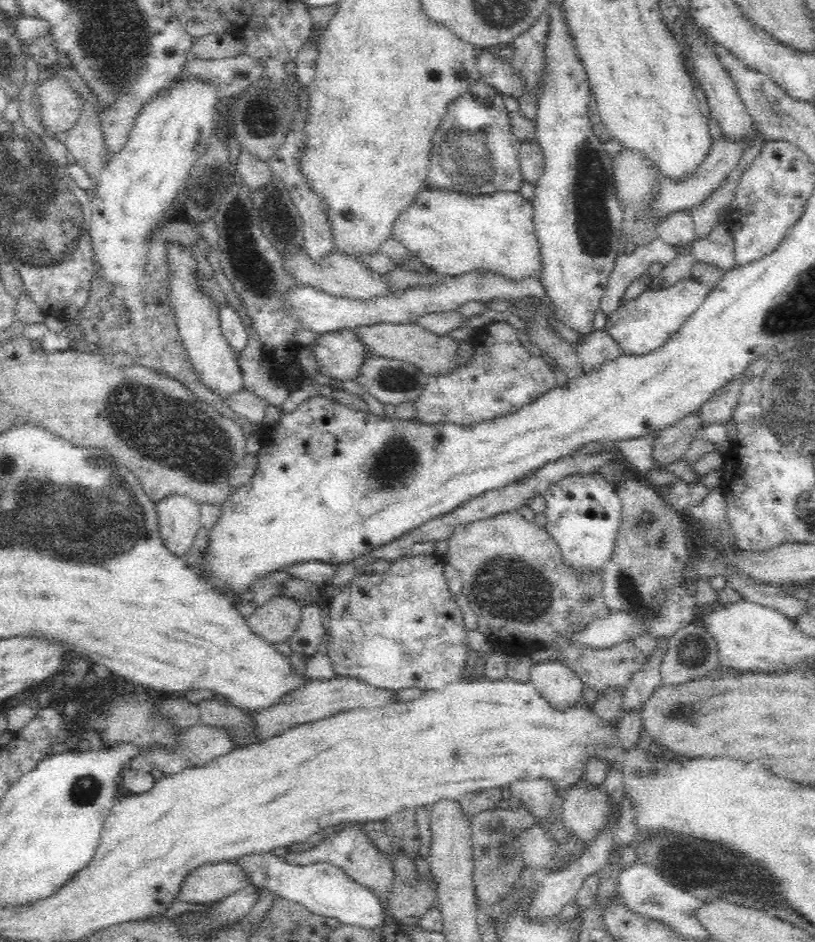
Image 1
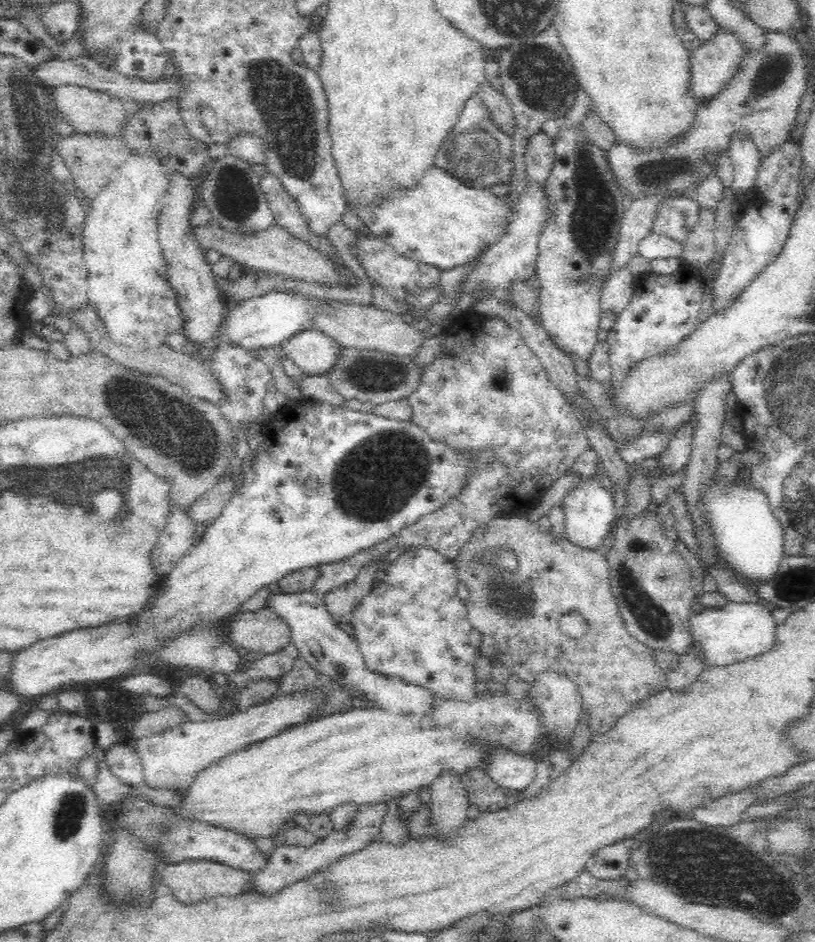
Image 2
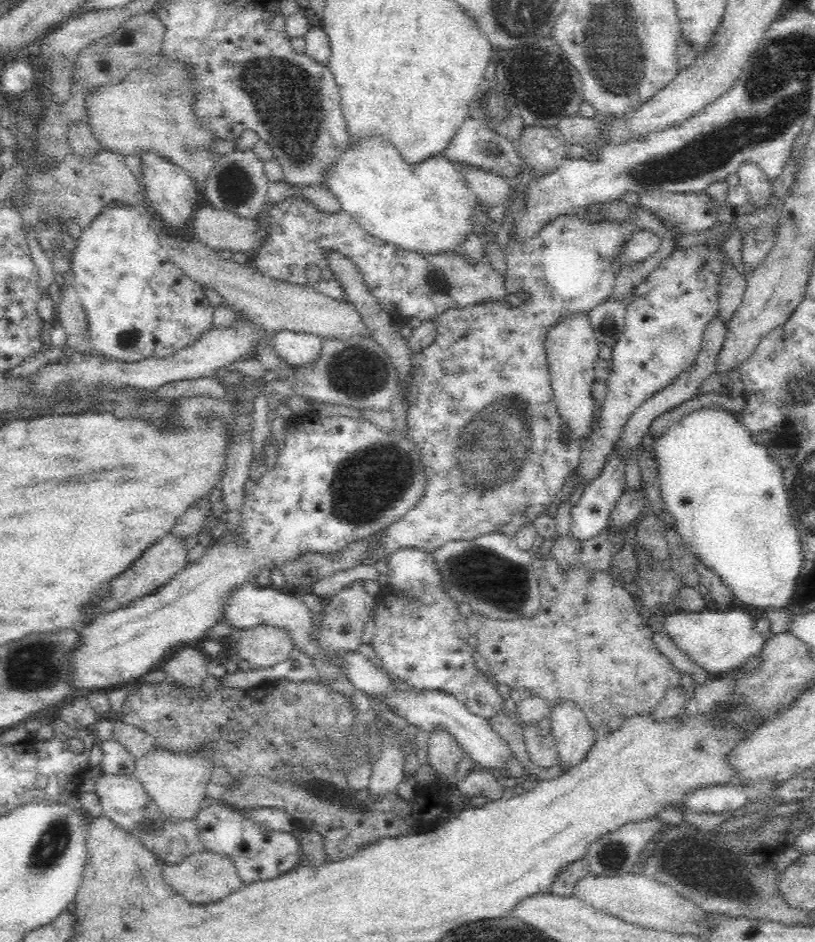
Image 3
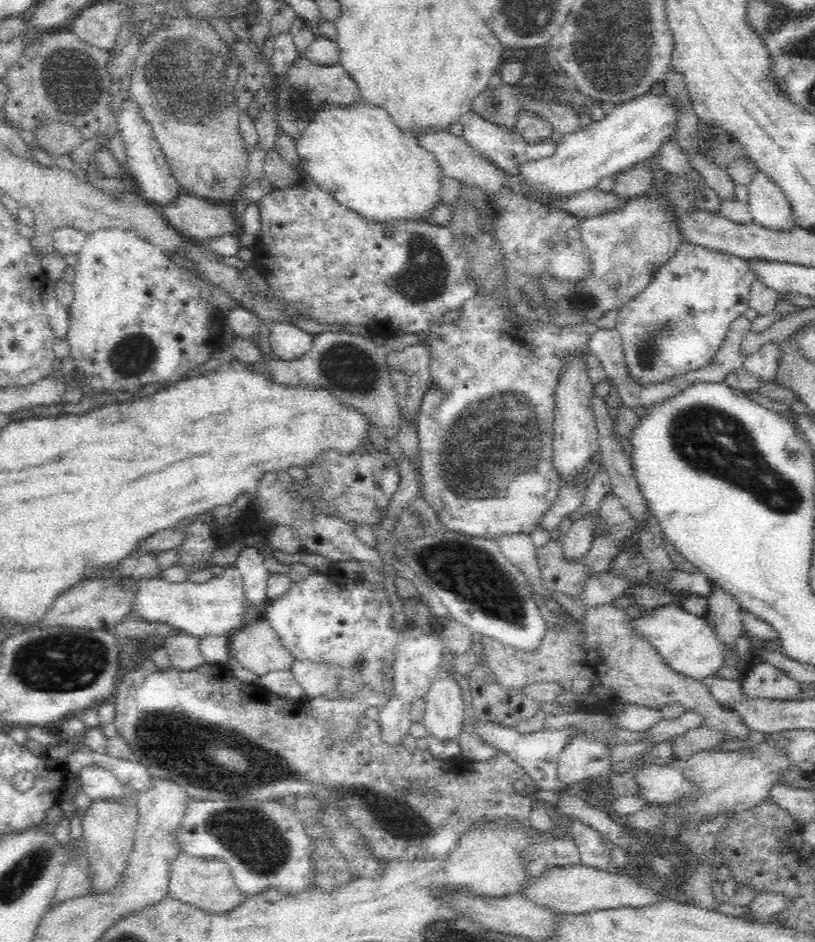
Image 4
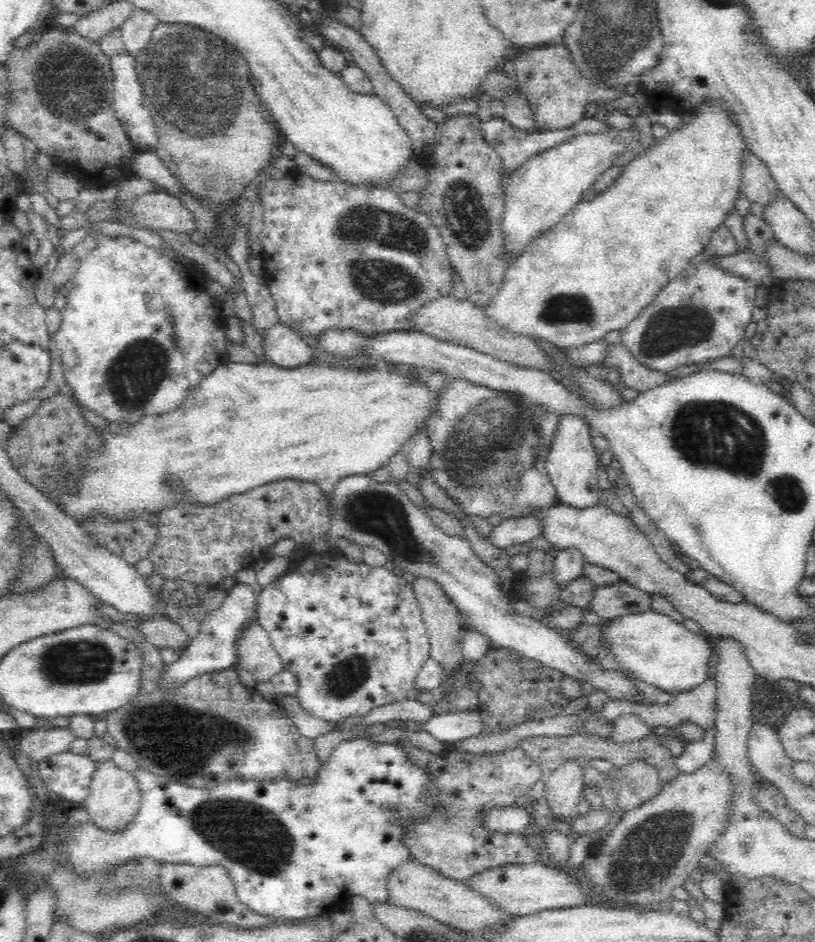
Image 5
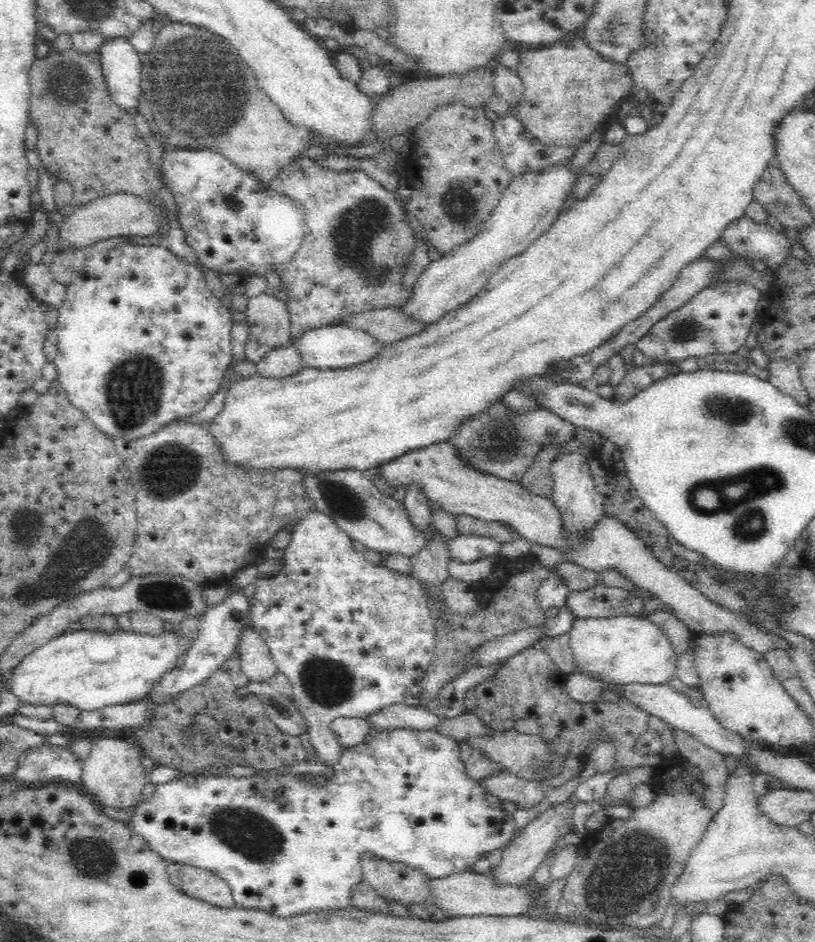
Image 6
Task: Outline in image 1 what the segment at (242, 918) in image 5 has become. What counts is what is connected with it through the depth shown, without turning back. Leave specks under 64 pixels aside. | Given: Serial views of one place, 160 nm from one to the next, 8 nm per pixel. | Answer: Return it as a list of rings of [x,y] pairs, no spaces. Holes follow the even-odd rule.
[[[218,862],[196,868],[184,882],[179,899],[204,904],[220,900],[253,885],[247,868],[238,862]]]

